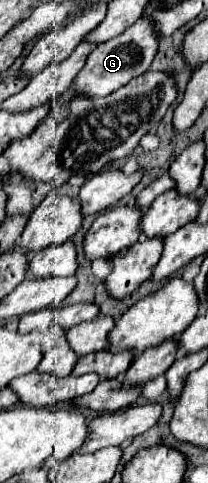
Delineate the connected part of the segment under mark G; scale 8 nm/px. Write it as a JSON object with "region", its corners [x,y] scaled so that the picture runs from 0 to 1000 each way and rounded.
{"region":[[[683,35],[635,56],[615,56],[596,68],[577,68],[567,77],[481,89],[433,110],[413,135],[365,155],[365,168],[356,168],[346,180],[365,188],[385,188],[404,197],[442,197],[442,201],[452,197],[462,201],[529,197],[538,188],[606,176],[625,164],[702,151],[740,114],[750,114],[750,106],[760,106],[760,68],[740,60],[740,43],[712,39],[712,35]]]}

